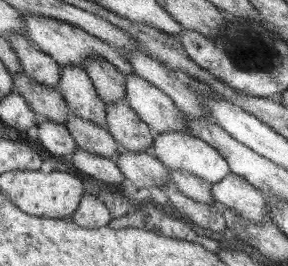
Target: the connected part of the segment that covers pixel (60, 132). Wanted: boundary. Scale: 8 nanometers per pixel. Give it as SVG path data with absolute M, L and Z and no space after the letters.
M42 118L41 123L36 126L40 135L41 147L45 151L49 151L52 156L69 155L69 153L75 153L76 149L79 148L65 124L53 123Z

